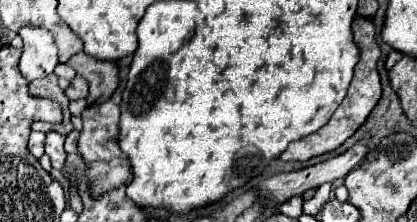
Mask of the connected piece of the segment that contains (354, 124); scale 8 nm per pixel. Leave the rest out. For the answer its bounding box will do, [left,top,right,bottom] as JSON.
[281,16,381,162]

